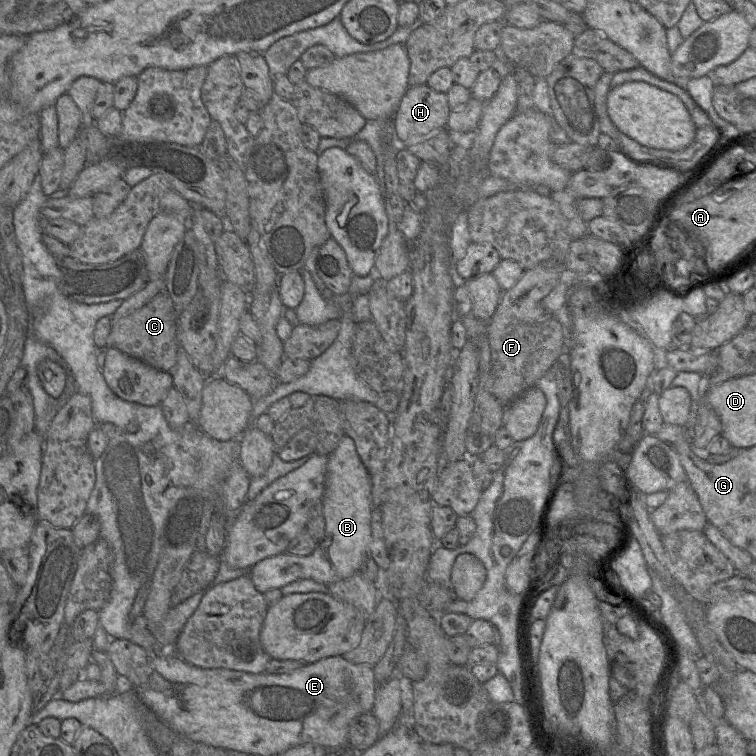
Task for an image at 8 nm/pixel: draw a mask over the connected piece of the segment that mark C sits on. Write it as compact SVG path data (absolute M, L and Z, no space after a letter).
M162 292L141 309L112 322L107 348L115 348L154 369L170 372L176 364L179 347L178 314L170 296Z

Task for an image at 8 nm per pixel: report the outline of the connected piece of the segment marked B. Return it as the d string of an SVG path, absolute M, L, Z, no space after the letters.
M344 435L328 456L325 490L322 498L325 535L312 554L304 557L279 554L266 558L249 570L249 576L262 594L300 580L313 580L324 585L343 580L359 572L368 554L371 538L371 480L361 461L354 440Z

